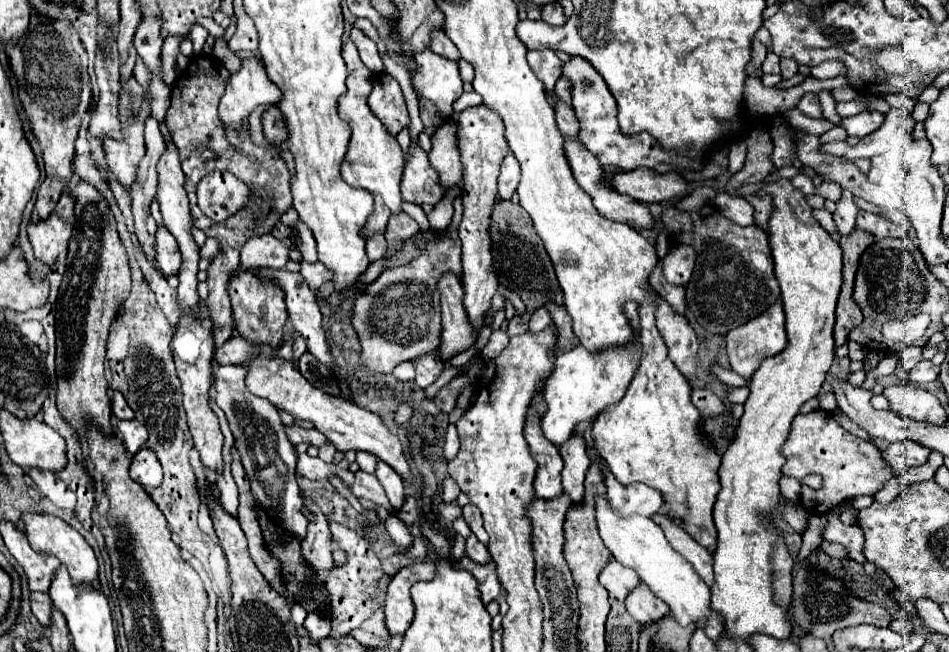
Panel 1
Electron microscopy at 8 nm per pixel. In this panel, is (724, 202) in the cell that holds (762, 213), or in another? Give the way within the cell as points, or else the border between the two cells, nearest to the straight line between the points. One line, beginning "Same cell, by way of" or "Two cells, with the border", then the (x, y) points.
Two cells, with the border (745, 197), (745, 200), (747, 200), (747, 202), (749, 202), (749, 204), (751, 204), (751, 206), (753, 206), (754, 208), (755, 225)

